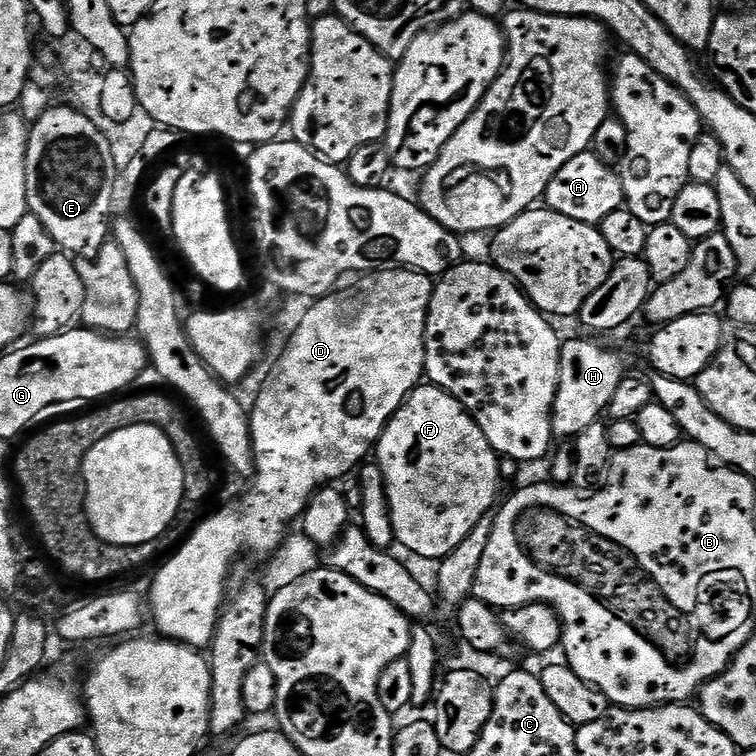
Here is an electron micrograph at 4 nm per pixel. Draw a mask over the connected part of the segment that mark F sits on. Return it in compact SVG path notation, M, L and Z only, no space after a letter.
M431 382L417 386L404 399L404 405L388 419L384 433L376 441L374 460L380 465L386 482L396 544L424 560L439 562L449 556L458 542L478 526L481 518L497 507L501 457L497 456L490 442L486 442L486 434L482 434L471 414L449 392L443 392Z

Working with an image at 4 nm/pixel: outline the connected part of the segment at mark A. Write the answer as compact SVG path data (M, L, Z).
M591 150L570 158L570 162L550 178L542 200L553 212L566 214L566 218L574 218L574 222L597 226L606 214L614 214L614 210L625 207L619 171L613 165L603 164Z

